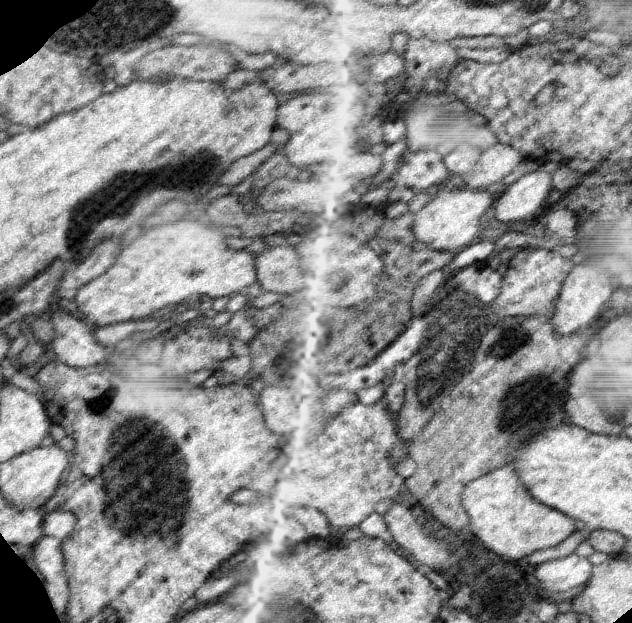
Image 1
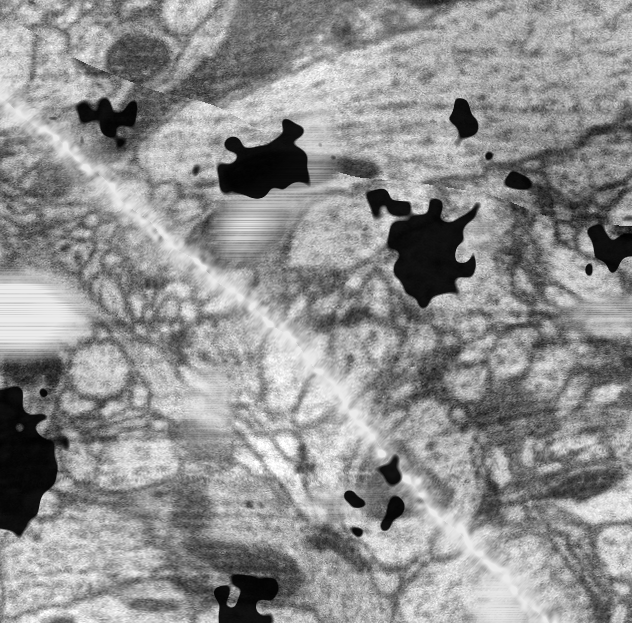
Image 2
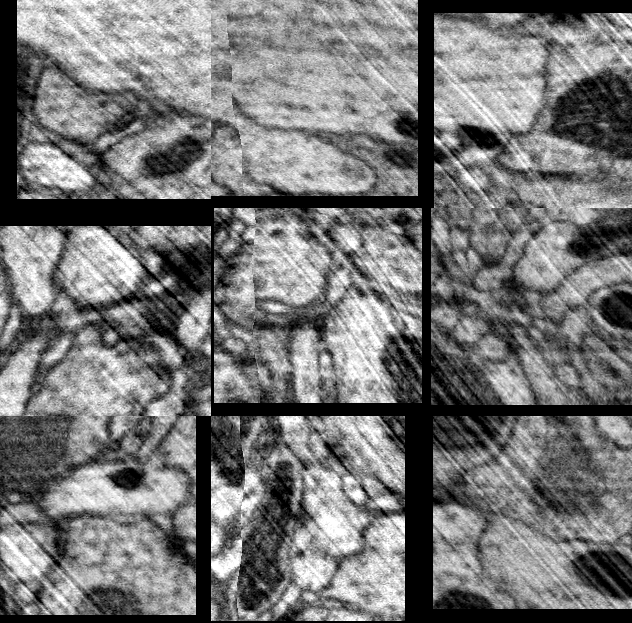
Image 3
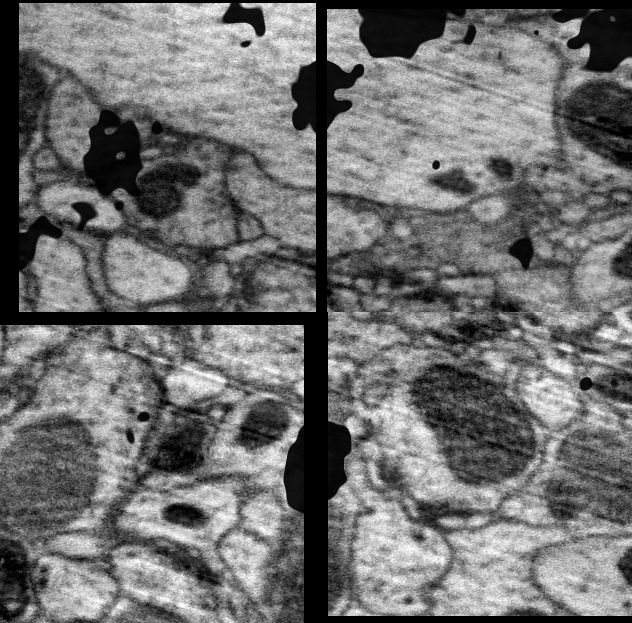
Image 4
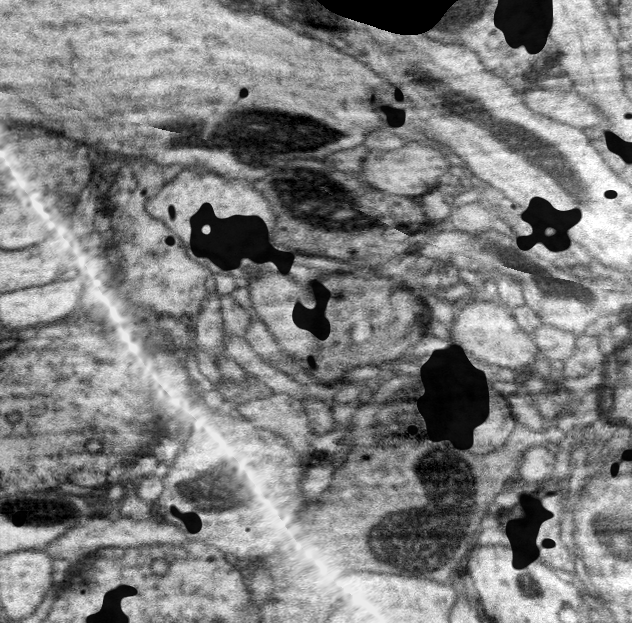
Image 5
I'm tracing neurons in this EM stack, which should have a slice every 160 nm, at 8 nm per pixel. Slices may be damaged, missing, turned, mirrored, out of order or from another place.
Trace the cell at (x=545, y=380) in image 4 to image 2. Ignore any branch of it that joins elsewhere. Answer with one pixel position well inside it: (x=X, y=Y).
(x=136, y=458)

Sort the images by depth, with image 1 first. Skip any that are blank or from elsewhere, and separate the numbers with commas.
1, 5, 2, 3, 4

